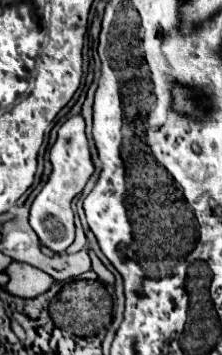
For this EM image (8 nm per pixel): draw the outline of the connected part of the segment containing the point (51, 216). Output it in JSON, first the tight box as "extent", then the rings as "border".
{"extent":[29,114,95,254],"border":[[[81,114],[71,116],[67,122],[61,124],[57,142],[51,148],[51,164],[53,164],[53,172],[49,176],[49,182],[43,186],[43,190],[37,194],[37,198],[31,206],[29,224],[35,230],[35,234],[39,236],[39,242],[43,246],[53,250],[55,254],[63,254],[75,240],[71,202],[85,188],[87,180],[91,178],[91,174],[95,170],[93,160],[91,160],[89,142],[85,136],[85,120]]]}

